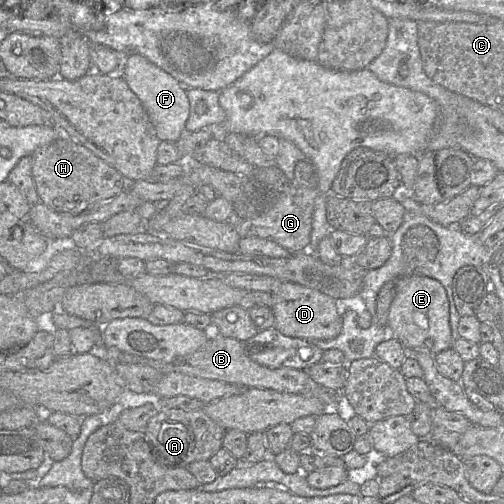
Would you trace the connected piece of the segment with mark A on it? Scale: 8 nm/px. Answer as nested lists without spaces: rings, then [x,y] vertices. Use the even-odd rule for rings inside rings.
[[[201,408],[160,410],[150,419],[143,433],[159,464],[166,468],[187,468],[195,461],[211,459],[222,448],[225,432],[226,430],[207,416]],[[168,422],[176,424],[171,426]]]

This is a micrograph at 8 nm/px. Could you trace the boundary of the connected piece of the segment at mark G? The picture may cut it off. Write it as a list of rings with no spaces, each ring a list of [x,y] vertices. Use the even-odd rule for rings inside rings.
[[[304,159],[297,162],[293,180],[289,182],[287,189],[281,194],[278,202],[267,213],[254,219],[242,219],[235,218],[233,211],[233,218],[230,222],[235,226],[241,238],[258,237],[268,239],[284,247],[291,253],[300,253],[309,249],[314,208],[318,195],[319,185],[316,167],[311,161]]]

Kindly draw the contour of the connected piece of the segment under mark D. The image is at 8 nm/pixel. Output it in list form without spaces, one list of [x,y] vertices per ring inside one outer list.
[[[280,281],[278,289],[271,294],[274,328],[281,334],[299,339],[331,340],[341,333],[342,315],[338,311],[336,300],[330,296],[289,281]]]

